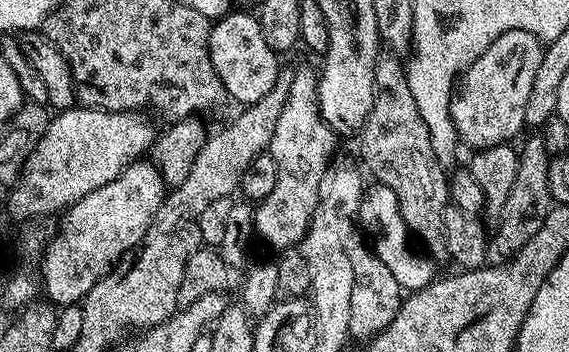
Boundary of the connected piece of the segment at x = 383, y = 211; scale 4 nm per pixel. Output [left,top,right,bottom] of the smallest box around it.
[356,181,434,292]

